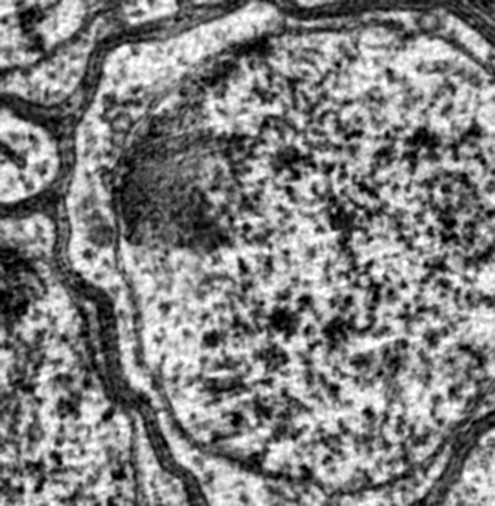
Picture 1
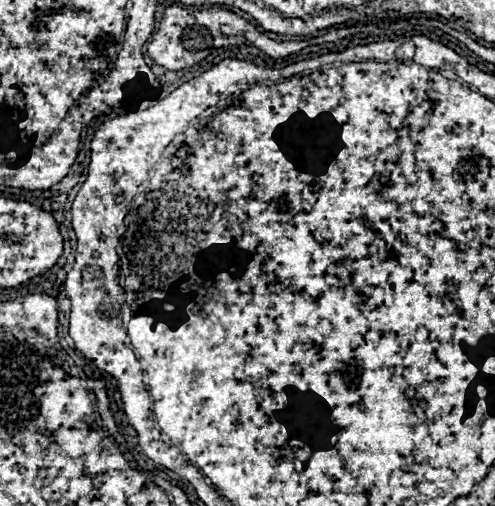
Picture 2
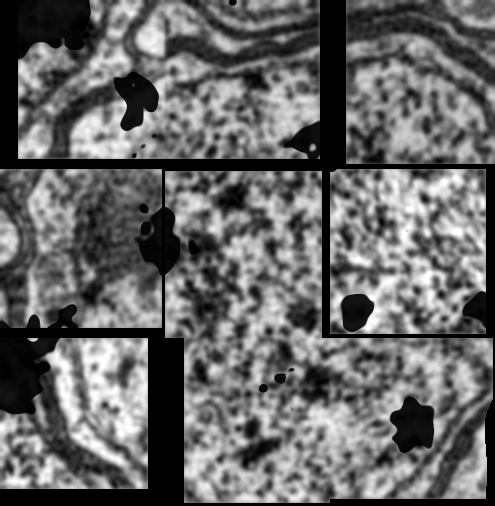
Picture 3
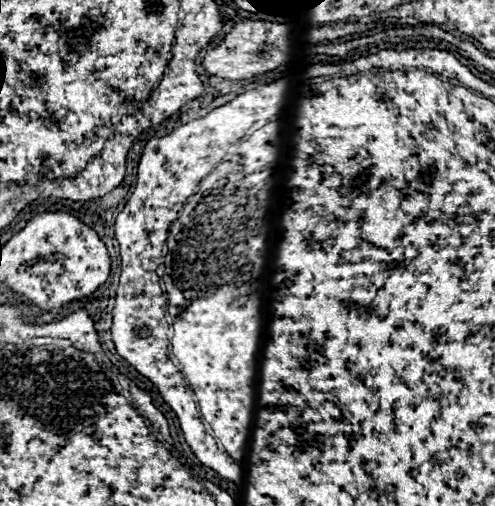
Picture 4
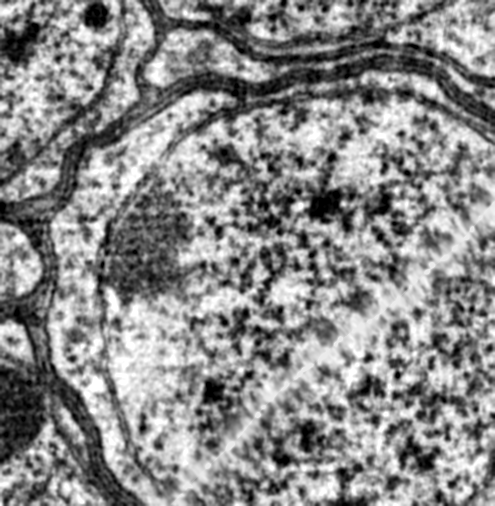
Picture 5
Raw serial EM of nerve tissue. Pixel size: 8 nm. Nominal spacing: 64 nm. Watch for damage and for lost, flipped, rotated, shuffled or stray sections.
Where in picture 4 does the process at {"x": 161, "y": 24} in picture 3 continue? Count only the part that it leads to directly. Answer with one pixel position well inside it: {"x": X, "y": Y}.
{"x": 262, "y": 45}

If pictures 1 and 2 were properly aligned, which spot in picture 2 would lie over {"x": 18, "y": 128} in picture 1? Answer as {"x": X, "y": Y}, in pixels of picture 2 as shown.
{"x": 15, "y": 210}

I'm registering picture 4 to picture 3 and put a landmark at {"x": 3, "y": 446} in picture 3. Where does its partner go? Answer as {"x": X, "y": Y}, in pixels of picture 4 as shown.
{"x": 124, "y": 454}

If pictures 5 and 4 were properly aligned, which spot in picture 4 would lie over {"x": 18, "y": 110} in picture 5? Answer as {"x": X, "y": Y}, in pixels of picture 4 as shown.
{"x": 83, "y": 106}

